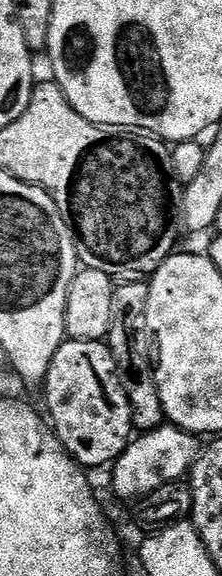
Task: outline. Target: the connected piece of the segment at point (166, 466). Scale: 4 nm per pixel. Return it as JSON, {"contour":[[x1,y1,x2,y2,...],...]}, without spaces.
{"contour":[[164,425,155,431,142,432,138,437,132,438,115,460,111,487,117,498,138,501,153,493,153,489,161,489,161,485,180,482,195,466,200,450,201,443,196,436,174,425]]}

